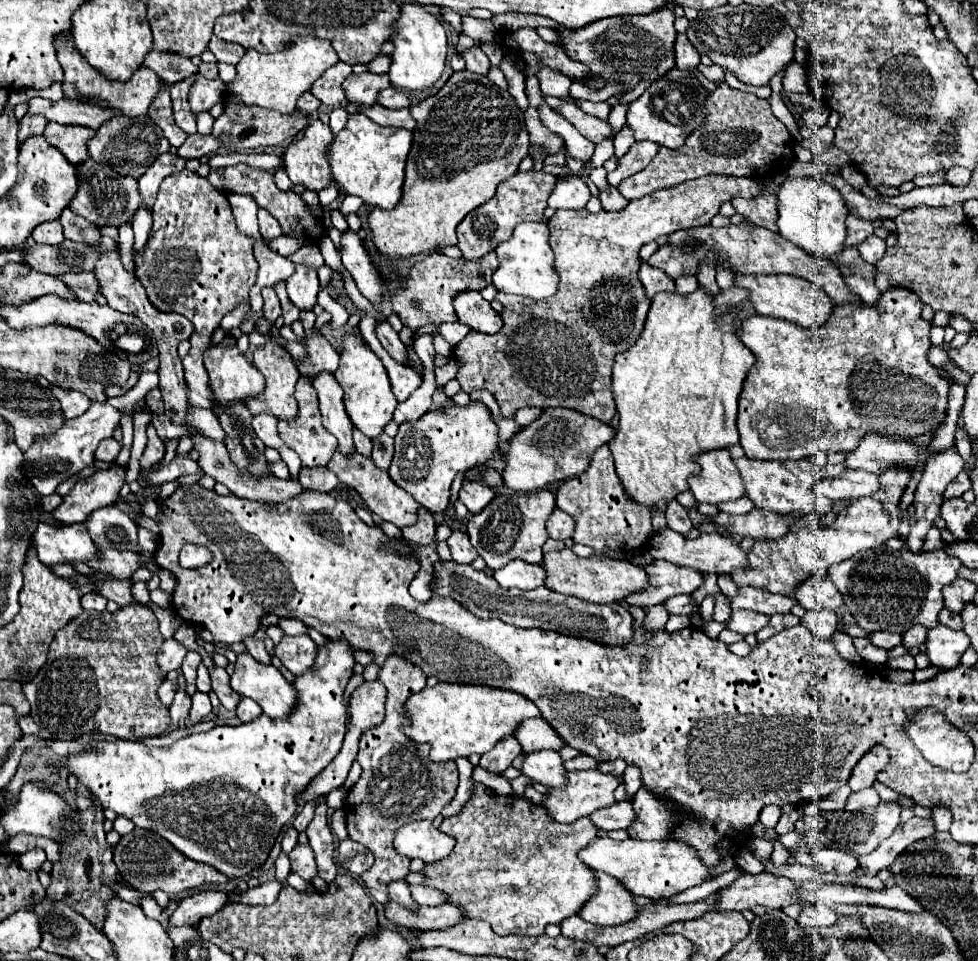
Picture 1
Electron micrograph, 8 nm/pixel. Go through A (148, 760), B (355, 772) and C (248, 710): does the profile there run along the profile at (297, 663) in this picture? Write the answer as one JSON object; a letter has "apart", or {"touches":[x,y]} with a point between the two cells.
{"A":{"touches":[312,665]},"B":"apart","C":"apart"}

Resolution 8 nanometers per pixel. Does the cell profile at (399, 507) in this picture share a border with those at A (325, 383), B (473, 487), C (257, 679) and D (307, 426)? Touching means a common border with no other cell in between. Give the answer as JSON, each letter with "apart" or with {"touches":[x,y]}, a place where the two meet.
{"A":{"touches":[344,453]},"B":"apart","C":"apart","D":{"touches":[331,457]}}

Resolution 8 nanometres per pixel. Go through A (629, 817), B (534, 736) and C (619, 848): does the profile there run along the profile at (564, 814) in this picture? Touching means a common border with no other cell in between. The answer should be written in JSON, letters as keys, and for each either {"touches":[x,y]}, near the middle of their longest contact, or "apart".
{"A":{"touches":[602,808]},"B":"apart","C":"apart"}

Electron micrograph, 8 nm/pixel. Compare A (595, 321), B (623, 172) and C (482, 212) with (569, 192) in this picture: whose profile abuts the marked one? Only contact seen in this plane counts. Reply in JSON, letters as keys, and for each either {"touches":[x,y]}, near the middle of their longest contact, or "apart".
{"A":{"touches":[571,209]},"B":"apart","C":{"touches":[552,191]}}

